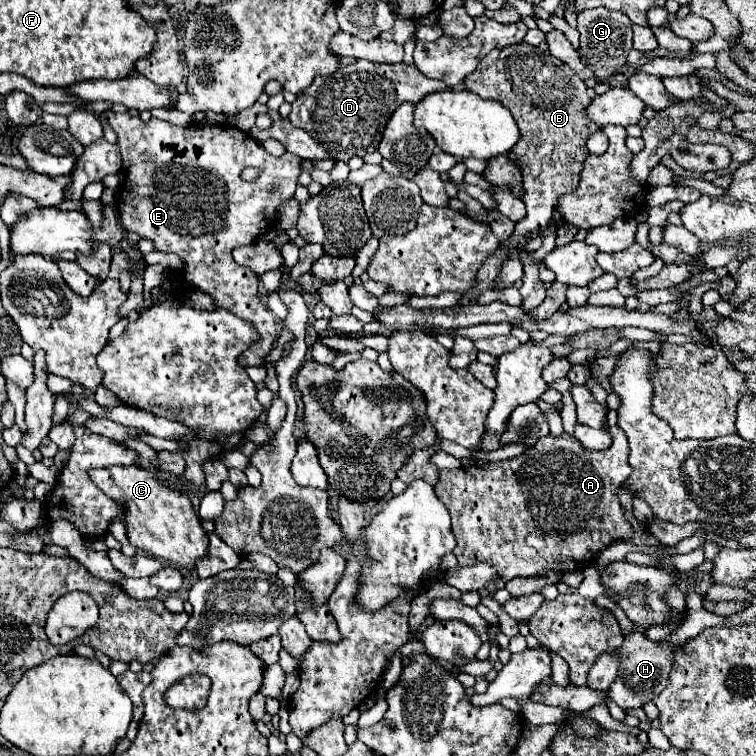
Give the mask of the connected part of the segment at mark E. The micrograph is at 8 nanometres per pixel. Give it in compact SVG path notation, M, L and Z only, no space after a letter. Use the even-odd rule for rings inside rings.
M107 110L103 114L109 126L119 136L117 146L123 156L123 168L127 168L127 174L123 178L119 198L117 198L121 224L129 232L135 232L141 238L149 238L155 244L155 250L165 254L177 254L183 260L183 268L179 274L185 286L191 286L209 294L217 308L225 308L241 318L251 320L257 326L257 330L261 332L261 340L249 350L251 360L257 360L269 354L277 338L275 316L259 300L257 274L249 268L237 266L237 262L231 258L231 250L237 246L253 244L257 238L271 232L277 226L279 206L291 200L295 194L297 178L303 172L303 166L301 166L303 158L291 152L285 152L281 156L271 156L259 140L255 140L253 136L249 136L247 132L235 126L191 122L189 126L181 128L171 122L159 120L155 116L143 122L137 116L119 114L113 110ZM245 168L257 168L261 170L261 174L255 180L247 182L241 178L241 172Z

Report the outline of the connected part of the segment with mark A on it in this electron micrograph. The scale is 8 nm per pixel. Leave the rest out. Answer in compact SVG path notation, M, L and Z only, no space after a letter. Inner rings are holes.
M613 426L613 444L607 450L587 450L575 436L545 436L523 454L491 462L487 468L457 468L439 470L435 484L437 498L447 506L453 522L457 546L453 554L459 566L473 566L477 562L493 564L507 582L515 576L539 576L547 568L557 572L583 570L593 562L599 550L615 540L629 538L629 524L625 524L623 508L617 498L617 488L631 476L629 444L619 426Z

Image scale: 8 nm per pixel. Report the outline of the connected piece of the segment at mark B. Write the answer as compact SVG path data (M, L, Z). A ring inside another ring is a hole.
M521 42L493 50L463 82L469 92L501 102L513 114L521 130L521 140L513 146L513 152L519 158L519 166L523 172L523 202L527 206L527 216L515 224L513 236L485 260L485 264L477 272L475 284L467 292L463 292L461 300L455 306L477 304L479 292L491 290L495 286L495 280L501 274L501 266L509 258L507 254L523 244L523 238L529 232L541 230L551 222L559 198L577 190L583 164L589 156L589 150L585 146L587 138L601 130L591 118L587 118L587 106L591 104L591 98L587 94L583 76L579 72L573 72L565 62L557 60L547 50L549 48L545 42L539 46Z

